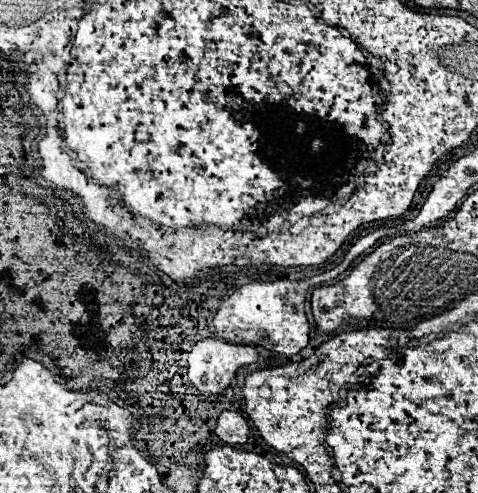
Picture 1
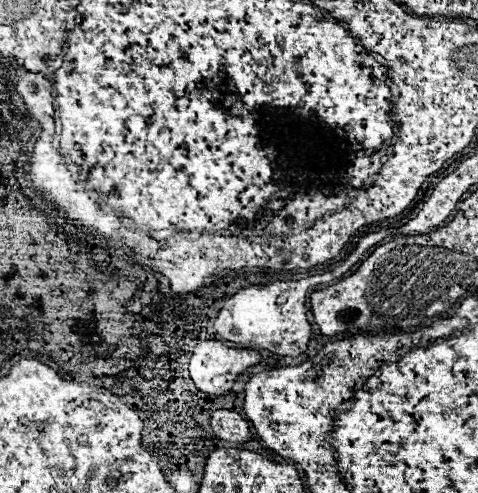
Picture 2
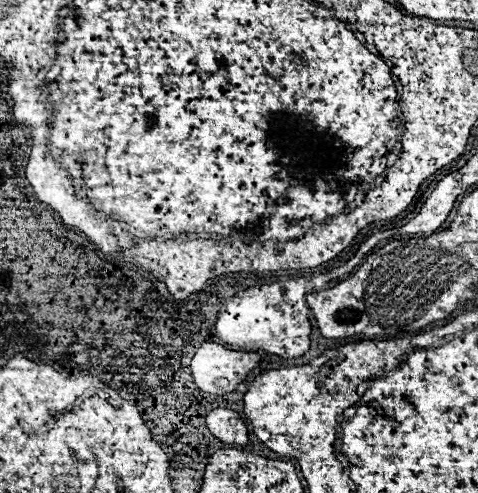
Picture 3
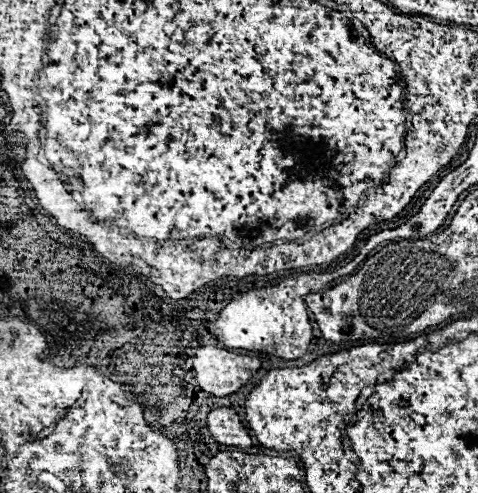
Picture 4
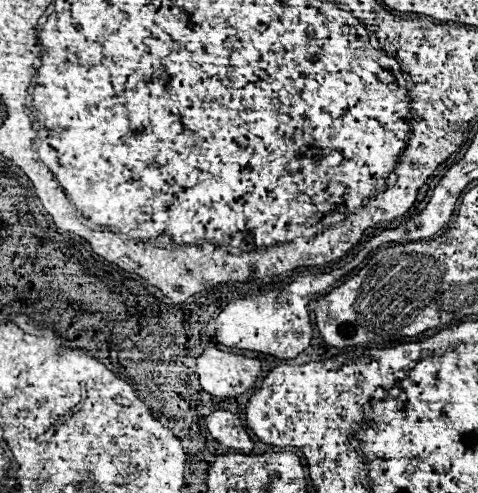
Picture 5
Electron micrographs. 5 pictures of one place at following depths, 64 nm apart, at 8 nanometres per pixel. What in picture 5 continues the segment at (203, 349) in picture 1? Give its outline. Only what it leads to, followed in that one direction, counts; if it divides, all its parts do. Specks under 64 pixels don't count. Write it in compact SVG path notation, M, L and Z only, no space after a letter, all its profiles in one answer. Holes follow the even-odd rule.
M206 348L196 358L196 368L204 392L218 398L232 398L254 386L260 374L260 360Z

